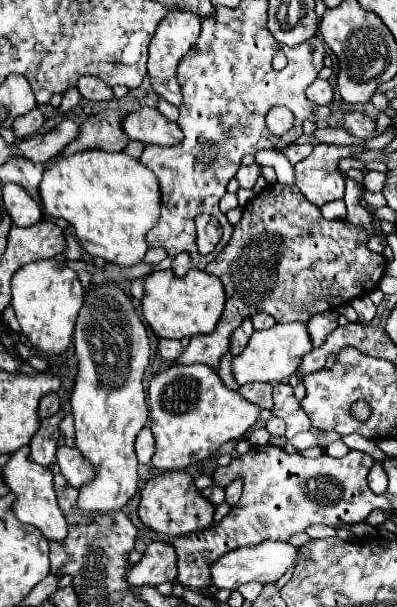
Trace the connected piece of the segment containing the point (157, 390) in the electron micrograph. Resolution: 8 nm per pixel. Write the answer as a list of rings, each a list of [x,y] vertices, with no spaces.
[[[172,364],[170,368],[158,372],[150,380],[148,406],[150,406],[150,430],[154,432],[156,438],[156,452],[152,464],[158,470],[184,470],[190,464],[206,460],[208,456],[216,454],[224,442],[240,438],[250,426],[256,424],[262,412],[256,404],[248,402],[238,392],[224,386],[218,372],[206,364],[190,364],[190,366]]]

